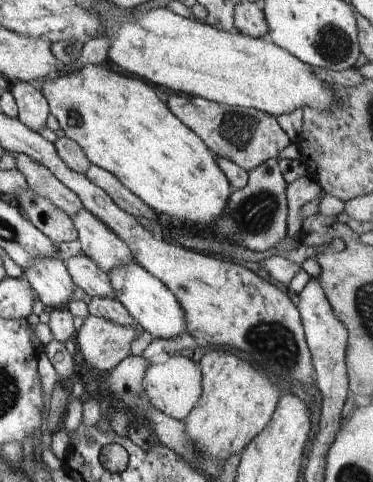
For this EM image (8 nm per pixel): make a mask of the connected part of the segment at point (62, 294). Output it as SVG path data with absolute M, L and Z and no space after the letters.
M59 258L39 259L24 272L24 276L46 310L62 309L72 301L76 286Z

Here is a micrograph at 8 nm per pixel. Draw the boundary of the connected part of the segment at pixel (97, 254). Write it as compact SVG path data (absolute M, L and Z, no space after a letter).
M82 208L71 218L76 228L81 250L104 273L108 274L120 265L136 261L126 242L123 242L92 212Z

